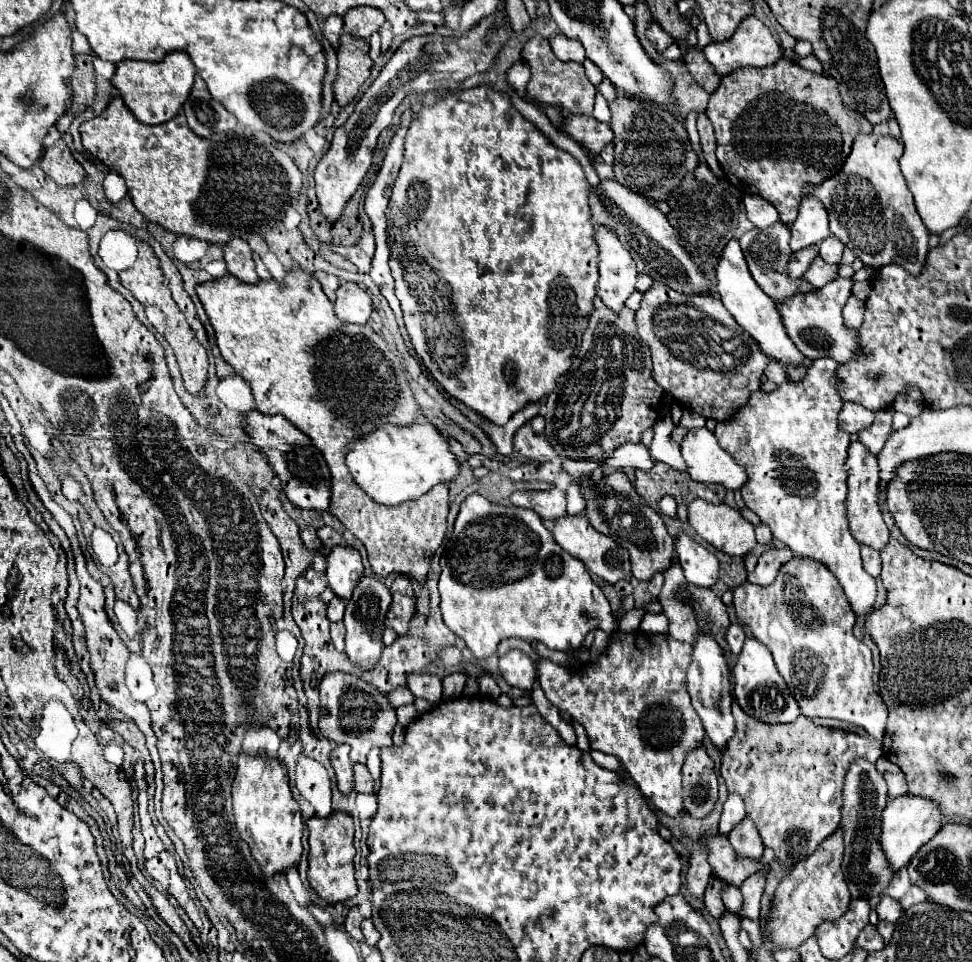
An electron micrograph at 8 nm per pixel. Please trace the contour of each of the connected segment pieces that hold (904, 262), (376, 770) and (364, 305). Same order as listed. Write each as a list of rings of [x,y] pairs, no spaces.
[[[858,135],[840,173],[820,185],[806,187],[804,195],[814,195],[826,205],[830,231],[850,247],[864,265],[880,269],[882,265],[896,263],[910,275],[920,275],[926,267],[930,235],[898,167],[900,157],[902,143],[894,137]]]
[[[372,749],[372,751],[370,751],[366,765],[368,765],[368,769],[370,769],[372,779],[378,783],[378,779],[380,779],[380,757],[378,757],[378,749]]]
[[[342,283],[336,291],[334,309],[340,321],[364,325],[372,313],[372,299],[358,283]]]

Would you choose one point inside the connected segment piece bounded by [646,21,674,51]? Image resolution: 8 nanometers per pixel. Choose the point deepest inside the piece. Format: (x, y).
(658, 37)

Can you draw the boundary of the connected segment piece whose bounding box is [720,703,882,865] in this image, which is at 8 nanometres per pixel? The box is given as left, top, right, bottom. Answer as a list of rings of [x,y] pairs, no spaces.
[[[732,703],[732,713],[736,719],[736,733],[722,751],[722,777],[728,791],[736,791],[746,805],[746,815],[754,821],[766,847],[772,847],[776,859],[784,865],[794,865],[796,855],[806,859],[816,851],[816,847],[830,837],[840,825],[840,807],[842,807],[842,787],[844,775],[850,763],[858,757],[876,761],[882,755],[882,741],[862,737],[852,731],[830,729],[814,725],[806,717],[798,717],[794,723],[786,725],[768,725],[758,719],[748,717],[738,703]]]

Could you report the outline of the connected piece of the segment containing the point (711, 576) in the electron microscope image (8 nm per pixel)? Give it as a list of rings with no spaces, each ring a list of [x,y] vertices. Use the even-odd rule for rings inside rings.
[[[680,533],[676,541],[676,553],[688,583],[710,589],[718,581],[718,559],[688,535]]]

